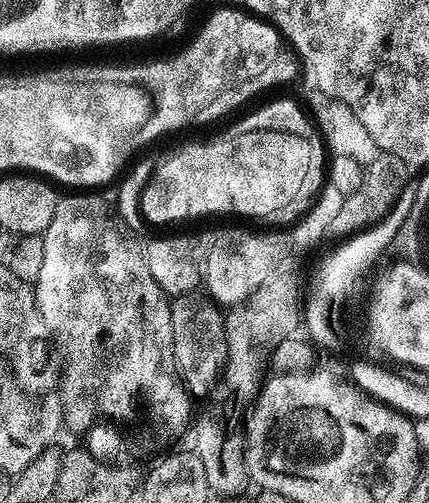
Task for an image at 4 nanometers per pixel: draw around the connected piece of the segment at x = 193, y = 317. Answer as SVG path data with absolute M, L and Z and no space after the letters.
M193 294L180 295L171 302L169 349L175 362L176 373L186 387L187 393L201 400L210 395L222 377L228 348L224 328L226 317L222 309L210 301L199 302L195 297Z

